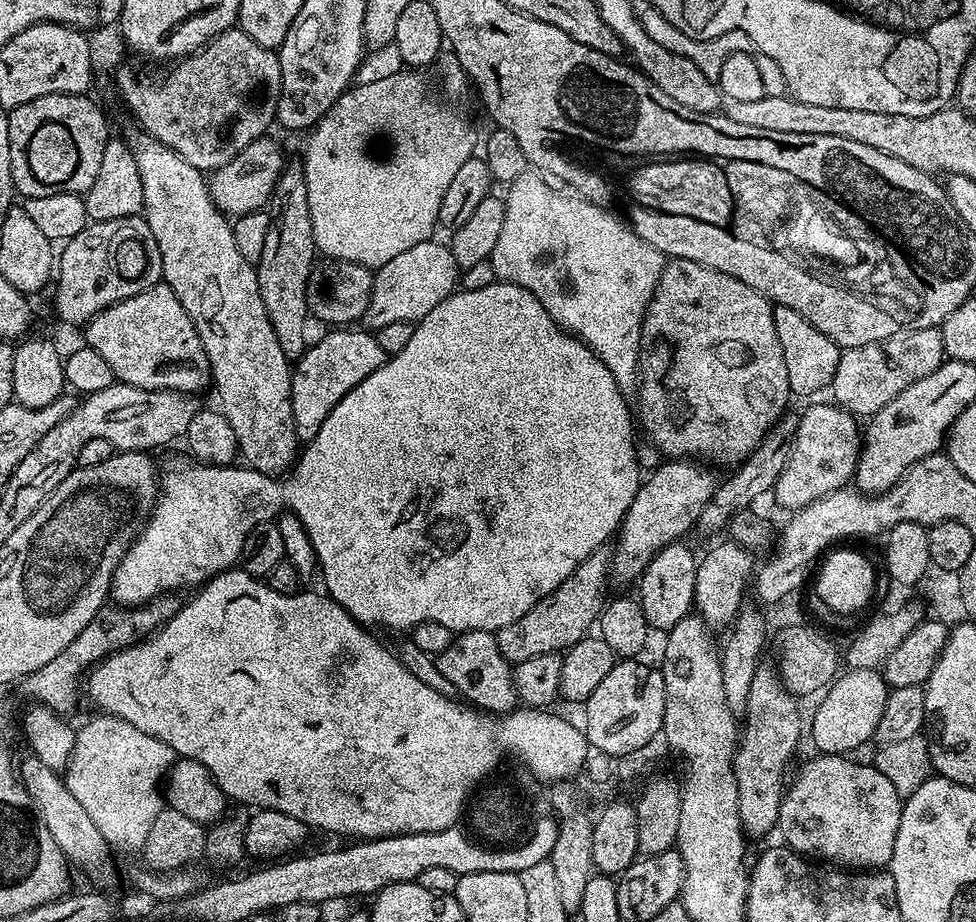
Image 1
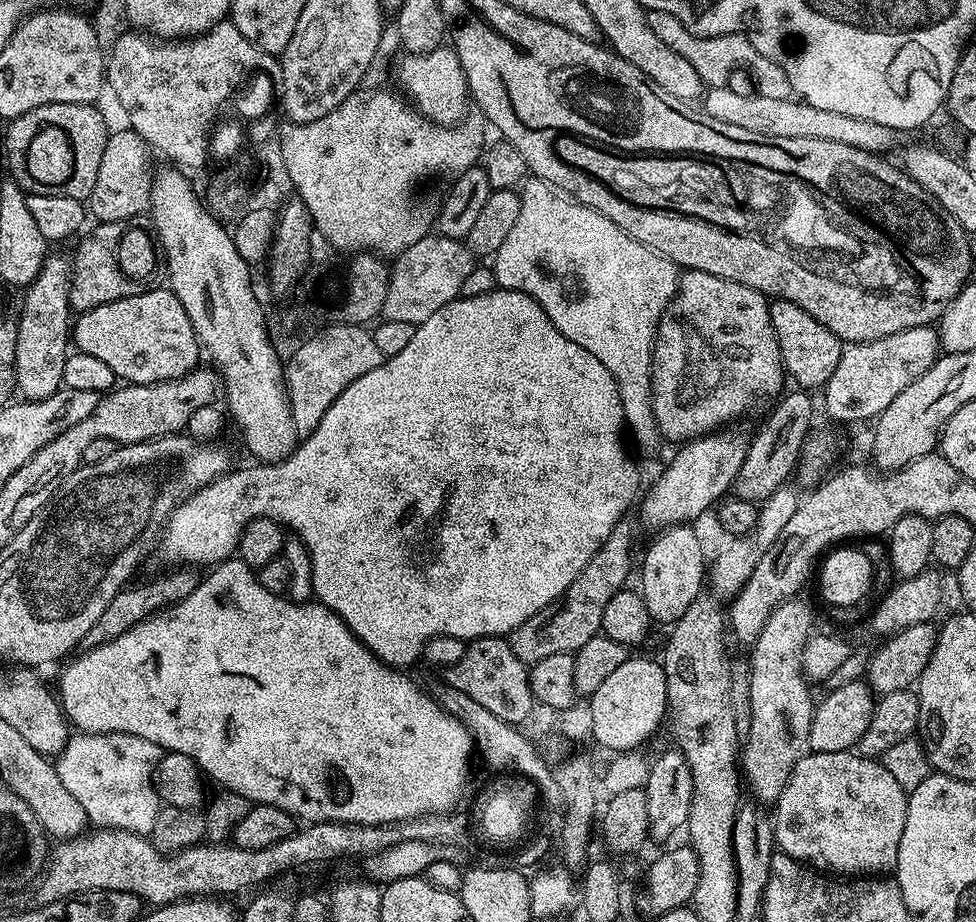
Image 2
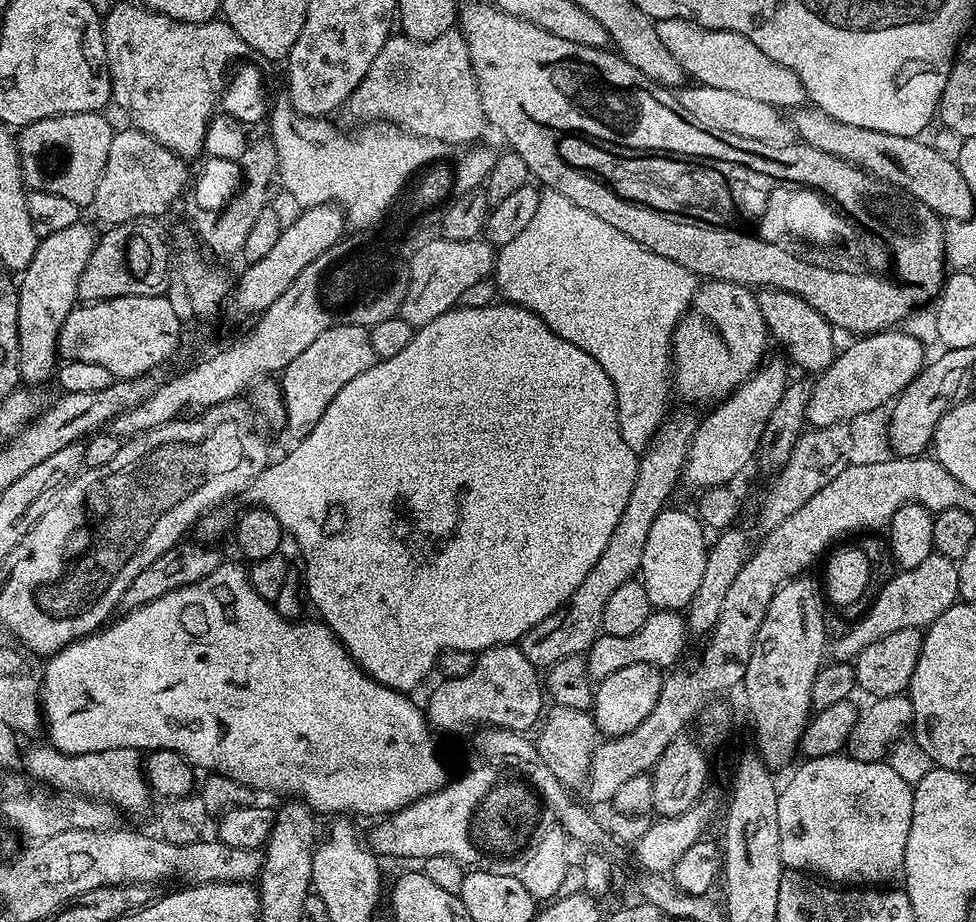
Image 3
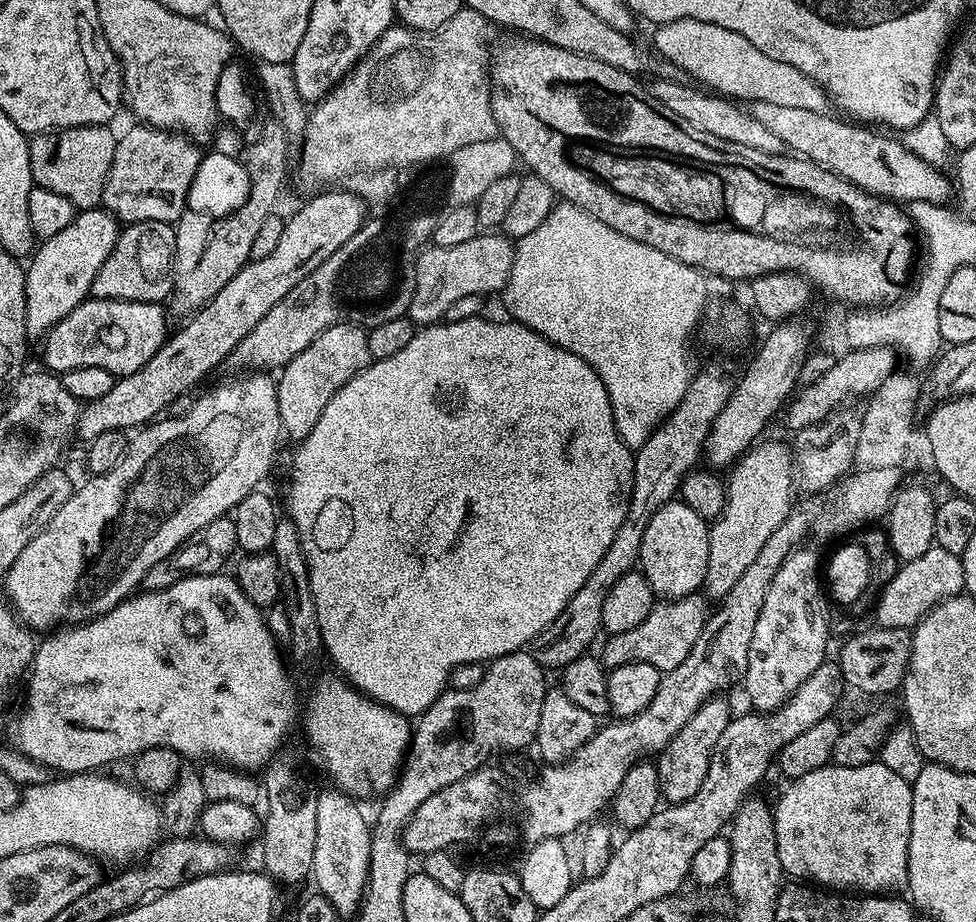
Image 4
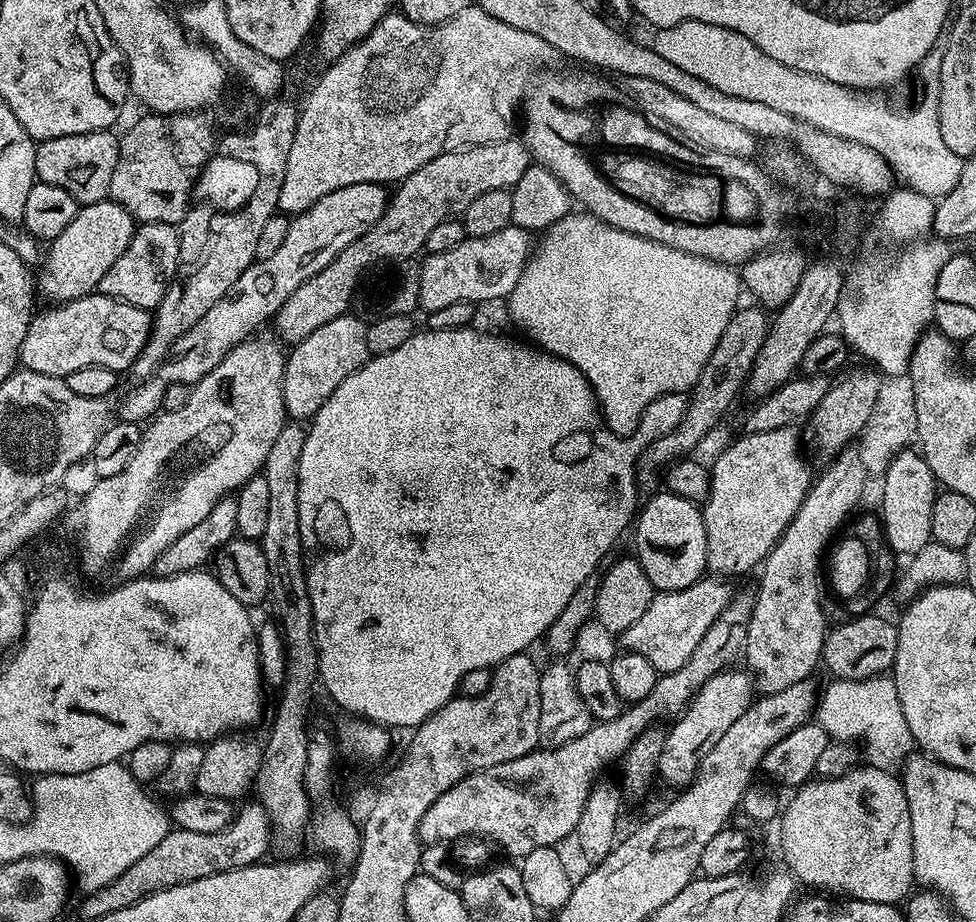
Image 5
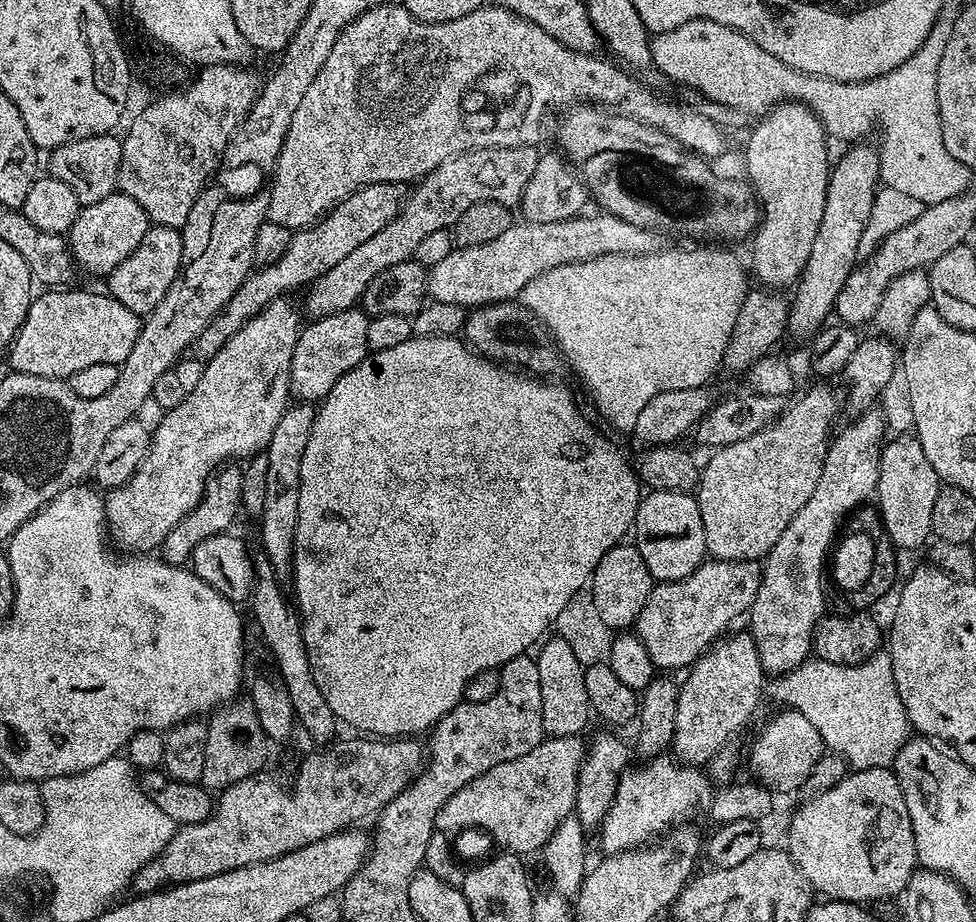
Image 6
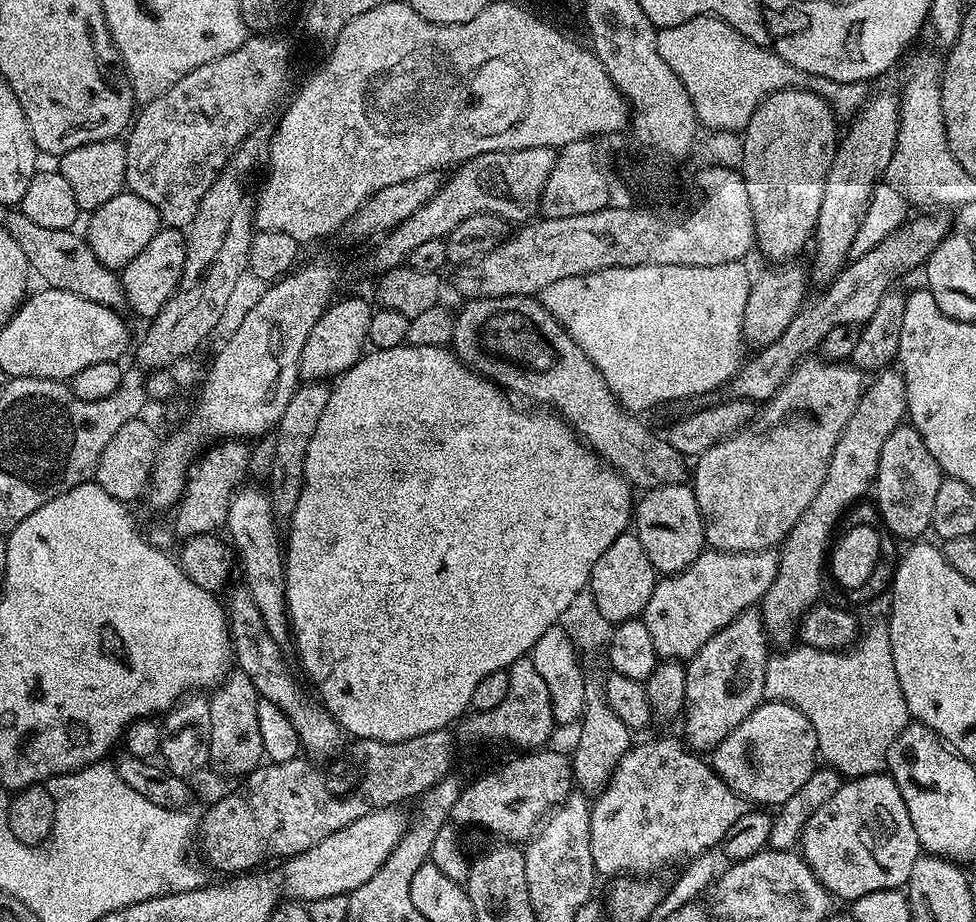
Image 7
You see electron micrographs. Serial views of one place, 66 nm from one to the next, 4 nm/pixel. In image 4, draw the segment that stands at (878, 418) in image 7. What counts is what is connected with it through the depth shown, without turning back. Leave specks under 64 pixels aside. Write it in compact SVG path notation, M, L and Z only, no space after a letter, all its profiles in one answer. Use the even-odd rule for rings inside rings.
M809 546L795 548L784 559L770 590L766 590L766 602L762 602L762 614L758 614L758 623L754 626L754 639L750 642L750 662L742 681L742 689L748 695L753 709L775 710L783 706L794 692L826 663L824 656L828 652L828 604L825 589L822 587L822 560Z

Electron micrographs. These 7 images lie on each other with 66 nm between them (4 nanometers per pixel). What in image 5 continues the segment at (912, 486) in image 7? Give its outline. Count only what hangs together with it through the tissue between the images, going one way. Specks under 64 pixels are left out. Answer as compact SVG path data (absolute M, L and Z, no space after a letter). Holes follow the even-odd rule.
M916 450L897 453L882 475L884 481L884 538L896 554L914 554L932 540L930 514L938 495L938 481L923 455Z

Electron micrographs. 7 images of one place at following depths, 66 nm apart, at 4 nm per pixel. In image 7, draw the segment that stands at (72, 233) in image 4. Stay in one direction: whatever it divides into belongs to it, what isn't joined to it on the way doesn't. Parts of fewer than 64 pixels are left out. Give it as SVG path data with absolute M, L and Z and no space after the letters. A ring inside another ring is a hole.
M127 190L110 198L110 202L98 206L87 220L86 239L90 250L94 250L98 262L113 270L122 270L131 260L138 258L138 254L146 250L150 238L154 238L154 234L158 234L162 227L158 210L154 210L146 198L138 198L138 194Z

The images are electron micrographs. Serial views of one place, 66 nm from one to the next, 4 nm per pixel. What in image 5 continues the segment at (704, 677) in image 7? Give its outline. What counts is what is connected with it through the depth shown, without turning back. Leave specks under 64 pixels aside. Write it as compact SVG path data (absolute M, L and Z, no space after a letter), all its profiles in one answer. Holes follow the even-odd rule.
M725 670L714 674L704 683L699 690L692 696L692 701L684 707L684 711L675 717L676 724L671 729L667 729L664 745L662 746L662 754L656 763L656 770L659 779L665 780L668 784L673 784L676 790L683 790L691 785L692 779L696 776L698 766L702 766L702 758L706 758L706 754L710 754L710 750L714 750L714 746L718 742L718 738L722 738L722 734L726 734L726 729L732 725L734 718L739 718L741 714L746 714L746 710L752 704L754 699L754 681L747 671L732 672L736 670Z

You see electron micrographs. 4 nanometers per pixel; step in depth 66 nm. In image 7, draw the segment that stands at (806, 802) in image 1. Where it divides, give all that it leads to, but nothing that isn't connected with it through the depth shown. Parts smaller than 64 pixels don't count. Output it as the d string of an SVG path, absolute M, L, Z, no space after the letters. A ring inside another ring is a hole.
M887 774L857 776L841 783L838 794L834 794L826 806L820 806L810 822L806 822L798 848L825 890L846 902L875 891L903 889L910 878L910 870L914 870L914 862L922 854L918 834L914 834L914 822L910 822L910 810L906 810L898 786Z

